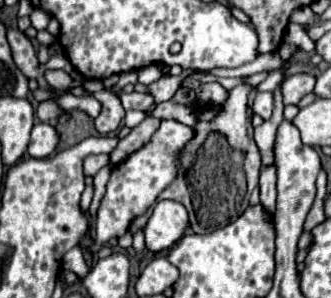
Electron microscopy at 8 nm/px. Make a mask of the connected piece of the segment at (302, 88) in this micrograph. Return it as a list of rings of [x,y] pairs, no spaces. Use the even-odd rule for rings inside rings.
[[[295,74],[287,80],[281,82],[281,94],[283,94],[283,104],[299,104],[299,100],[309,94],[315,86],[315,76],[313,74]]]

